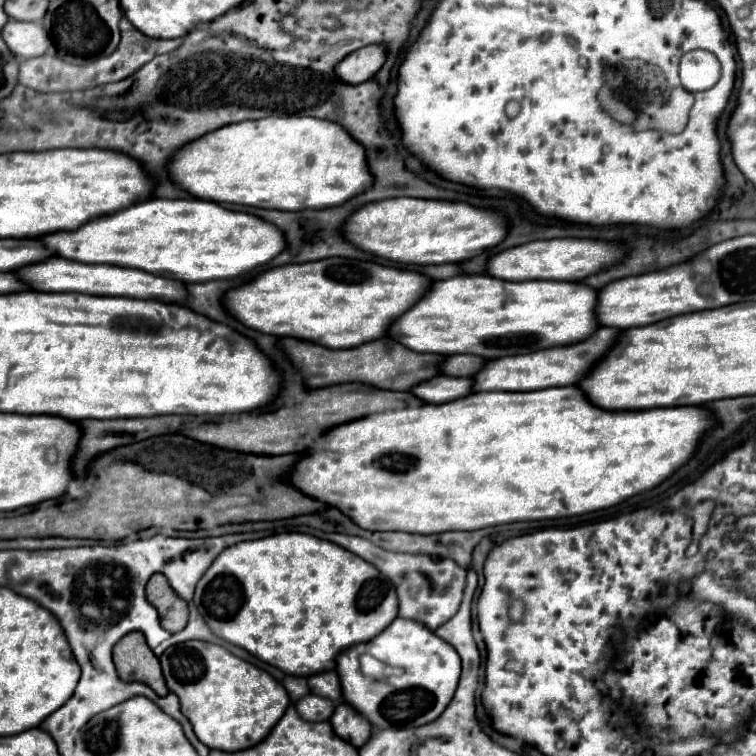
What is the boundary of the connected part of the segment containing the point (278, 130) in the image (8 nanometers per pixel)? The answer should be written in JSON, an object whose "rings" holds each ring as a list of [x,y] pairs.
{"rings":[[[272,117],[220,127],[182,147],[170,161],[170,175],[196,199],[282,211],[338,207],[374,183],[364,147],[338,123],[308,117]]]}

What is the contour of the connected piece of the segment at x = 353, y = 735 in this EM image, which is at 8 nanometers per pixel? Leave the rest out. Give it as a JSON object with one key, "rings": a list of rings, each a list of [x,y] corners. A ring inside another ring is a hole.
{"rings":[[[344,701],[336,705],[336,711],[332,713],[330,723],[336,735],[340,735],[342,739],[348,739],[348,743],[352,743],[354,747],[362,747],[368,741],[368,735],[372,731],[372,725],[364,719],[364,715]]]}

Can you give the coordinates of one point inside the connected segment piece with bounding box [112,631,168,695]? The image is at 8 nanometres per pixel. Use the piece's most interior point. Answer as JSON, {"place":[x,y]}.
{"place":[134,660]}

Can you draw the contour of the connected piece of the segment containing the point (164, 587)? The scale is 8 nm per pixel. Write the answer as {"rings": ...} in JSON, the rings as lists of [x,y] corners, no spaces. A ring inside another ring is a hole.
{"rings":[[[162,573],[150,577],[146,585],[148,601],[158,609],[160,623],[166,631],[178,633],[188,623],[188,603],[170,587],[168,579]]]}

